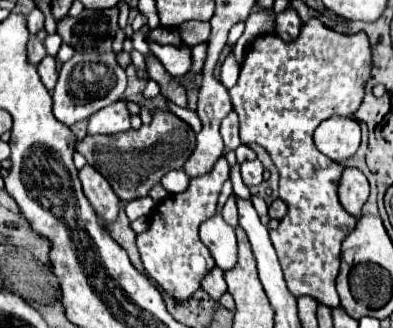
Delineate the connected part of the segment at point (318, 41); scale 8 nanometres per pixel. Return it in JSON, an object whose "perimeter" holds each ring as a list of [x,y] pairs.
{"perimeter":[[[310,17],[306,23],[302,23],[300,35],[298,35],[294,41],[288,41],[288,43],[286,43],[284,39],[280,39],[280,35],[258,35],[258,37],[248,45],[248,49],[246,49],[246,57],[244,57],[242,67],[240,67],[238,83],[228,91],[228,93],[230,93],[230,99],[232,99],[232,105],[234,105],[234,111],[238,113],[238,119],[240,119],[240,141],[242,141],[244,145],[250,145],[250,143],[262,145],[262,147],[270,153],[270,157],[272,157],[272,161],[274,161],[274,165],[276,165],[276,169],[278,169],[278,173],[280,173],[280,199],[288,205],[288,213],[286,213],[286,217],[280,221],[280,227],[278,227],[276,231],[270,231],[270,241],[272,241],[272,245],[274,245],[274,249],[276,249],[276,253],[278,253],[282,271],[284,271],[286,285],[288,285],[288,289],[290,289],[290,293],[292,293],[294,297],[310,295],[310,297],[314,297],[318,303],[324,303],[324,305],[328,305],[328,307],[338,307],[338,305],[340,305],[340,303],[338,303],[338,293],[336,293],[336,287],[334,287],[336,275],[338,275],[338,269],[340,269],[340,245],[342,245],[342,241],[346,239],[346,235],[356,227],[356,221],[358,221],[358,219],[352,219],[352,215],[350,215],[350,213],[340,205],[340,201],[338,201],[336,189],[338,189],[338,181],[340,181],[340,175],[342,175],[342,169],[344,169],[344,167],[342,167],[340,163],[336,163],[336,161],[324,157],[324,155],[316,149],[316,145],[314,145],[314,141],[312,141],[312,133],[314,133],[314,129],[316,129],[324,119],[328,119],[328,117],[332,117],[332,115],[348,115],[348,117],[354,117],[356,109],[360,107],[360,101],[364,99],[364,91],[366,91],[366,83],[368,83],[368,79],[370,79],[370,71],[372,71],[372,49],[370,49],[370,41],[368,41],[368,37],[366,37],[364,31],[358,31],[358,33],[352,33],[352,35],[338,33],[338,31],[326,27],[320,19]]]}

